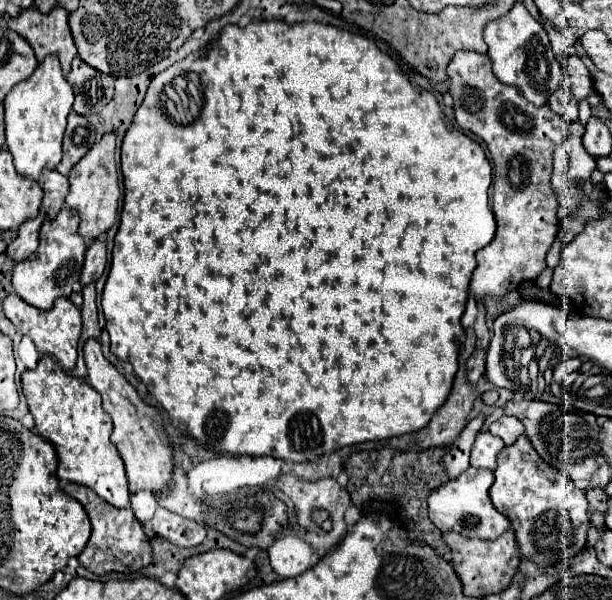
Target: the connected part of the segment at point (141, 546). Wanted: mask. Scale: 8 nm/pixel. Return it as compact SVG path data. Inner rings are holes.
M66 483L64 491L84 505L84 509L86 509L86 513L90 517L90 523L92 523L90 541L84 547L84 551L78 555L80 565L88 567L96 575L102 575L102 573L108 573L108 571L134 573L134 571L146 567L152 561L150 539L146 537L146 533L142 529L142 523L136 519L132 509L116 509L110 503L106 503L104 499L100 499L94 491L90 491L88 487L82 487L78 483ZM96 549L104 549L104 553L106 553L106 559L102 563L92 561L92 555L94 555Z

